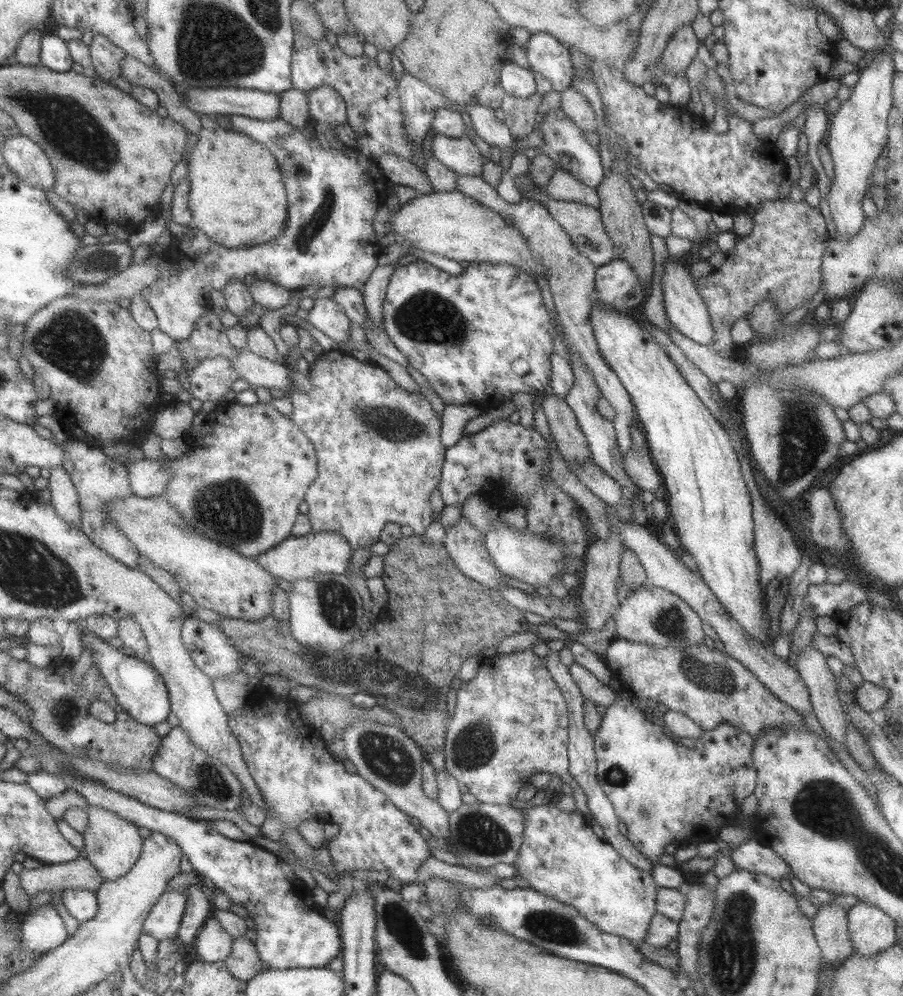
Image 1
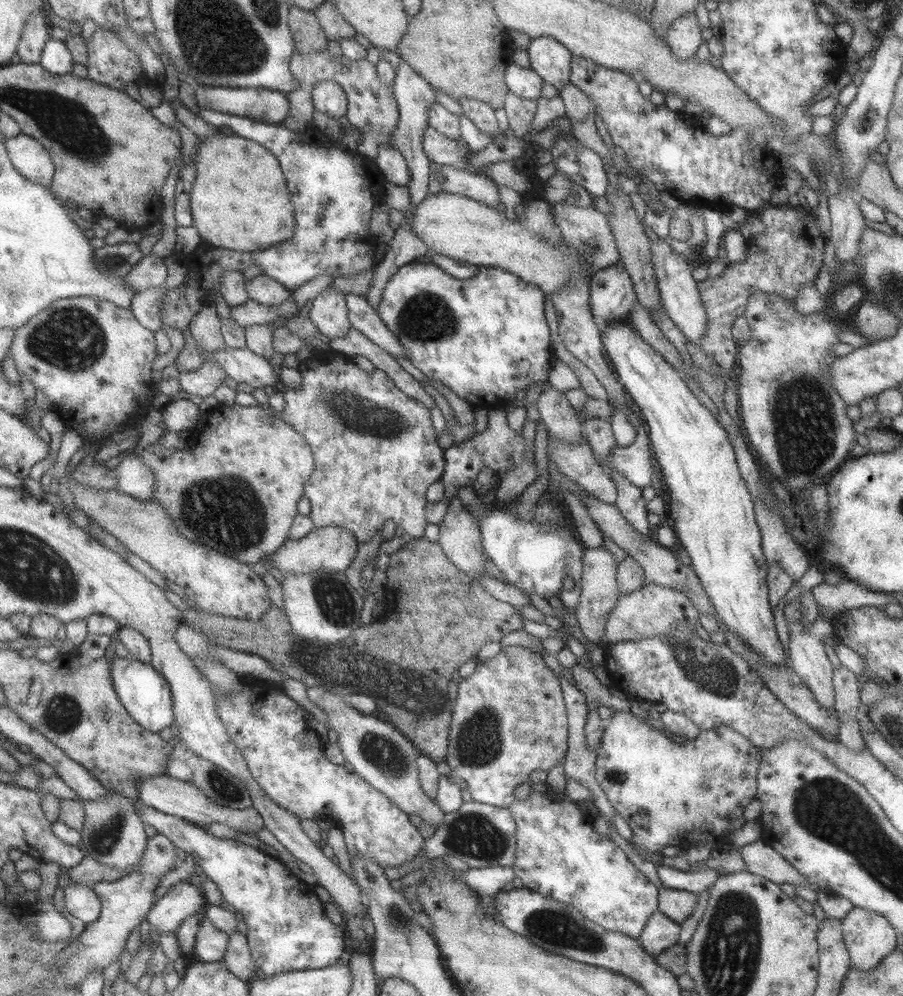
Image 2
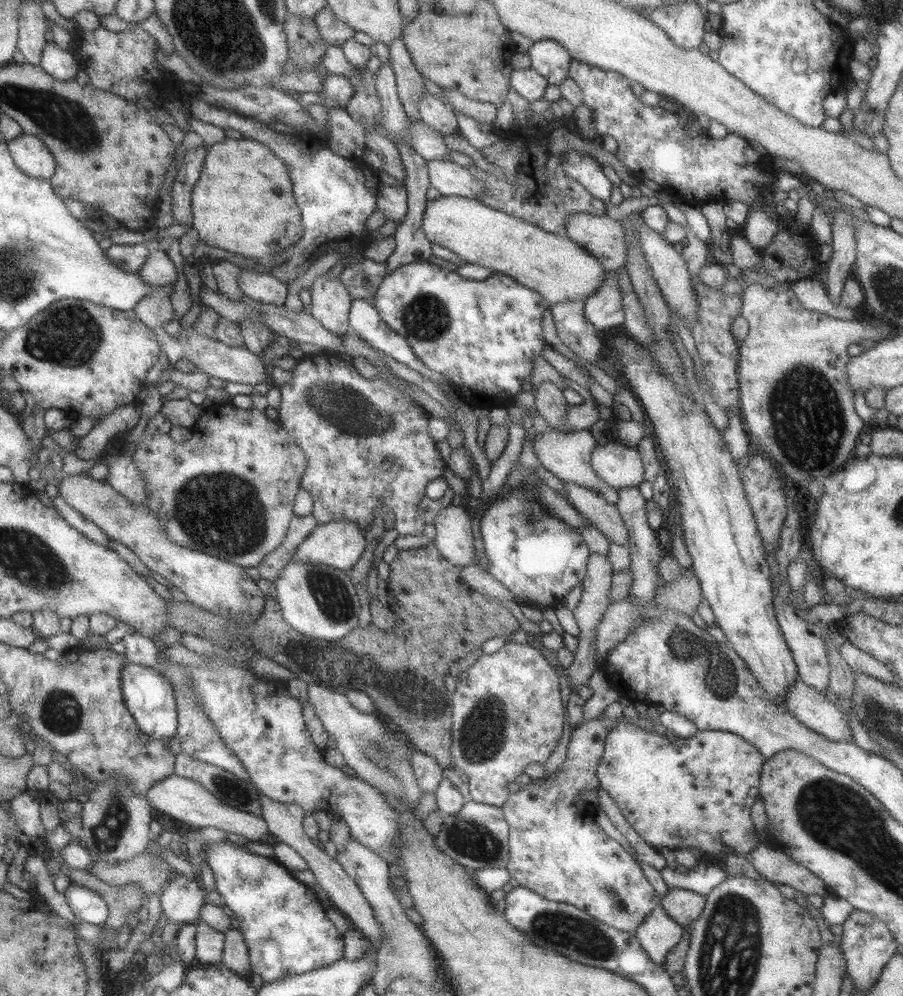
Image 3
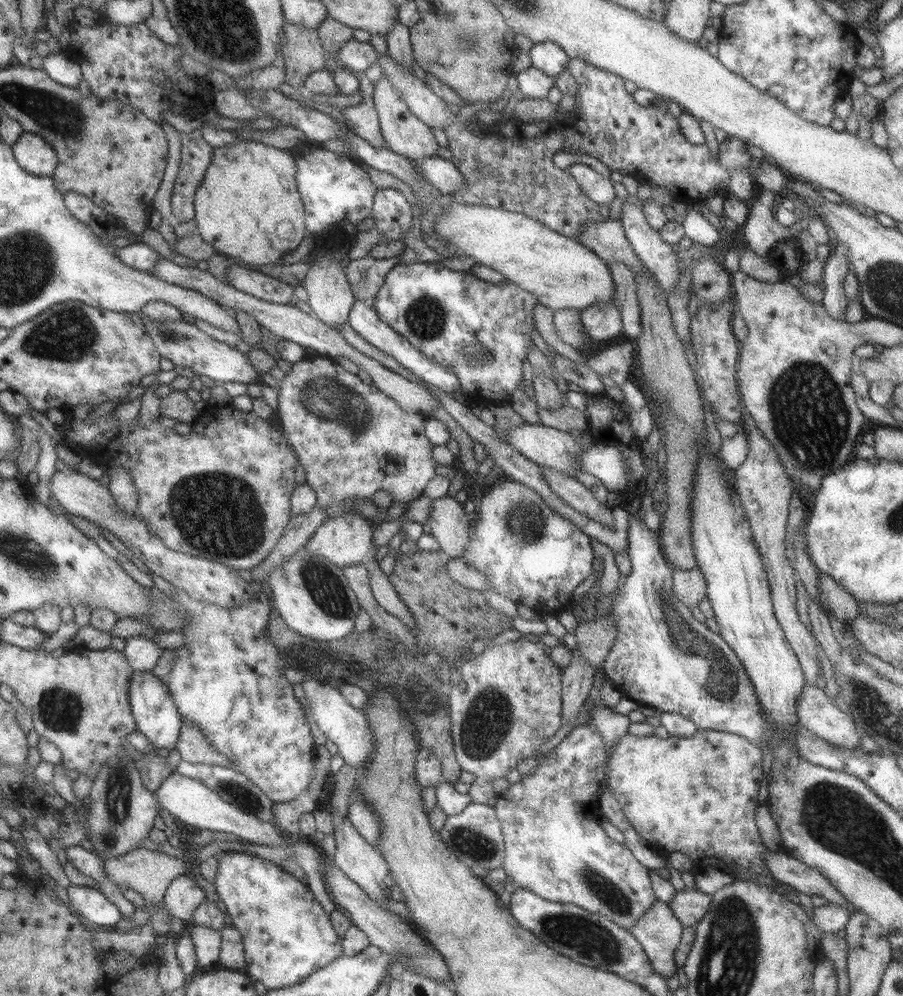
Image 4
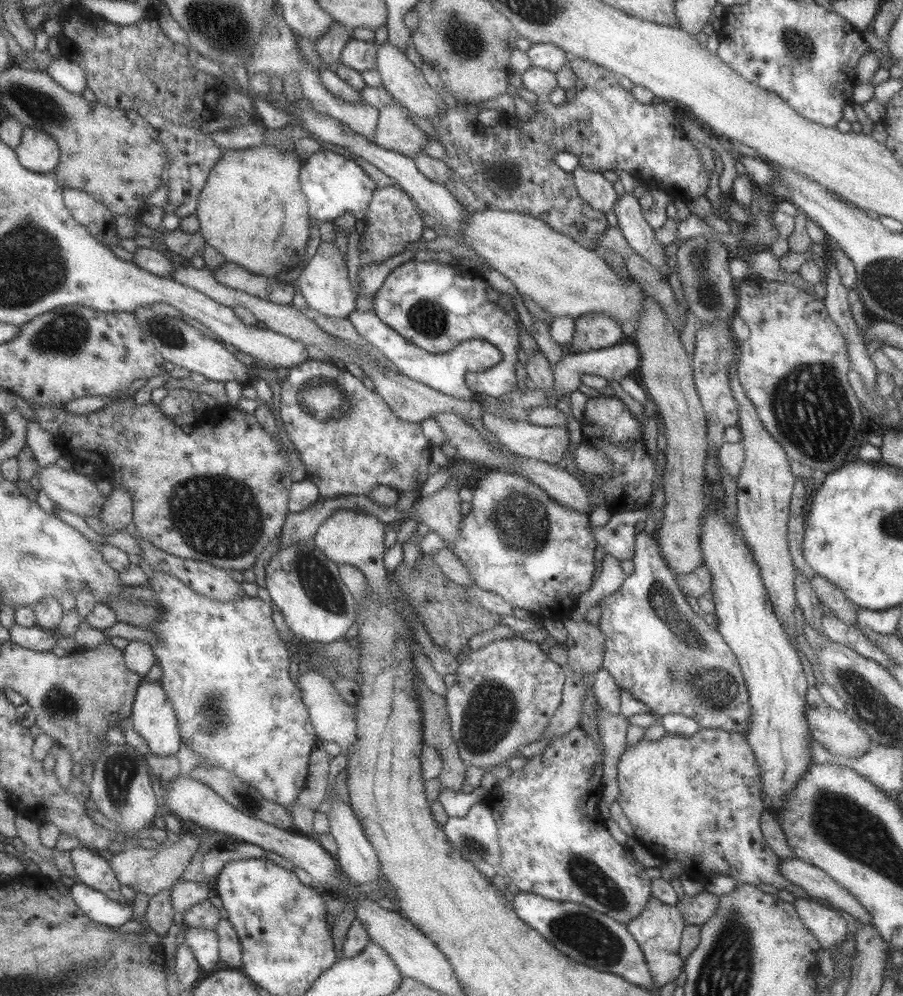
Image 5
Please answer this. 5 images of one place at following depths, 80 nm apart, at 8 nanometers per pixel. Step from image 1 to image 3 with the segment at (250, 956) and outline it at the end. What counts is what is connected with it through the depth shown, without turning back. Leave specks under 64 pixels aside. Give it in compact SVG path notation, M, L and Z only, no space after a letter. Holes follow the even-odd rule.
M230 928L223 932L224 947L220 963L239 976L252 974L243 935L237 929Z

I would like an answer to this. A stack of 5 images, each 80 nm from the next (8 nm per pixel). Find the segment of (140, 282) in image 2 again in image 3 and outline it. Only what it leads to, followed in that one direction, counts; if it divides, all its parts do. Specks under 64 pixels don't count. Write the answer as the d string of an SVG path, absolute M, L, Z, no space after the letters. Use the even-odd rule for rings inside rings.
M151 247L146 262L143 262L136 272L147 287L157 288L167 283L174 284L178 278L178 273L171 260L155 247Z

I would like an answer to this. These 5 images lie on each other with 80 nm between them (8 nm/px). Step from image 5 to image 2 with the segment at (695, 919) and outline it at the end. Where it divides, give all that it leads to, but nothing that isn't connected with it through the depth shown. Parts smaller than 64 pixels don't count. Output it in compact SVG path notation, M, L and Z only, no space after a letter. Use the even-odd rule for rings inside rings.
M669 887L658 888L658 911L664 914L669 920L681 923L695 908L697 894Z

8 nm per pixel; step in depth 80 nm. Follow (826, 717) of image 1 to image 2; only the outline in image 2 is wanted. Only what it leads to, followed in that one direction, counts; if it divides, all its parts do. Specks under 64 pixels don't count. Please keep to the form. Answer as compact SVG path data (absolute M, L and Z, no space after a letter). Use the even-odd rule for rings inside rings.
M823 619L816 621L806 628L800 626L800 622L795 621L793 623L787 622L789 633L788 642L788 665L795 671L795 674L802 678L805 686L814 694L814 699L817 701L817 705L821 709L827 710L829 715L836 715L833 710L834 702L834 692L832 689L832 678L833 669L831 663L825 655L825 650L823 649L822 640L829 636L829 634L835 634L834 626L832 625L832 620Z

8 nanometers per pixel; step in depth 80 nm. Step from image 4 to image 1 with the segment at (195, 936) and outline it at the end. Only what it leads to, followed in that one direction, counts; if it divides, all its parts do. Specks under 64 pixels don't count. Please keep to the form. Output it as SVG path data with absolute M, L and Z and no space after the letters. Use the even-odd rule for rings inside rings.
M216 918L205 919L196 934L195 950L201 961L221 962L231 952L233 937L227 934Z

